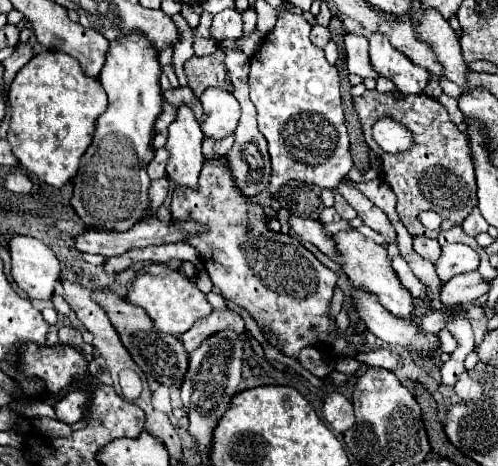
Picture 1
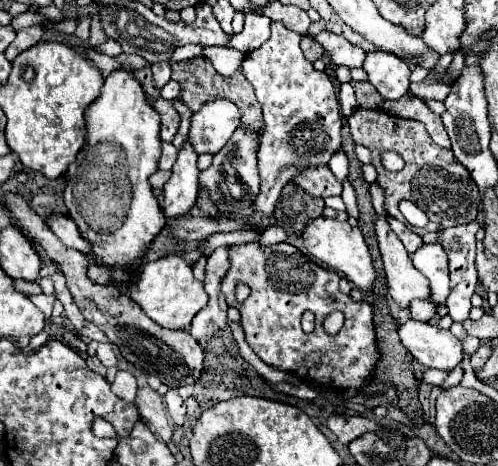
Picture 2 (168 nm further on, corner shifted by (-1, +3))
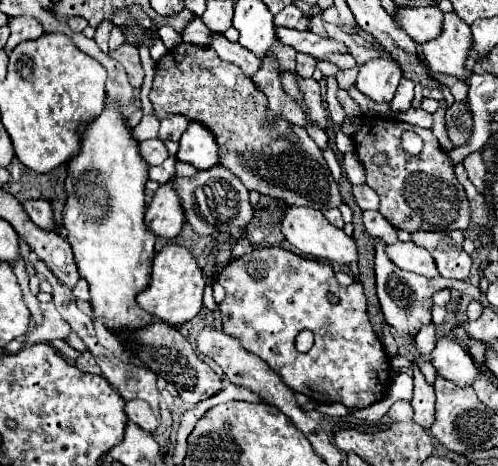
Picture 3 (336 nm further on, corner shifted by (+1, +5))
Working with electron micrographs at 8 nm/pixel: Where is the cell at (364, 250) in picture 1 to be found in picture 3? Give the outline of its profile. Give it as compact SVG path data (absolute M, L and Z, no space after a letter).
M290 207L282 219L282 233L284 237L304 255L314 257L318 261L332 261L342 267L350 267L352 263L358 263L358 245L356 239L346 235L344 229L338 229L332 225L322 211L312 207Z

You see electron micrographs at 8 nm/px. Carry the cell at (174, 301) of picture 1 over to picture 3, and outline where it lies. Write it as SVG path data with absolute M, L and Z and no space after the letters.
M168 245L160 253L156 253L150 283L144 291L138 293L136 301L150 315L170 325L180 325L198 315L198 311L202 309L202 293L204 293L204 279L202 269L196 265L196 259L186 249L178 245Z

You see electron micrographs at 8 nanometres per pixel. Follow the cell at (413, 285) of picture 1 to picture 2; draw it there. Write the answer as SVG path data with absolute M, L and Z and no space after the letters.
M416 301L410 307L410 315L414 321L432 321L432 317L436 315L436 309L432 309L430 301Z

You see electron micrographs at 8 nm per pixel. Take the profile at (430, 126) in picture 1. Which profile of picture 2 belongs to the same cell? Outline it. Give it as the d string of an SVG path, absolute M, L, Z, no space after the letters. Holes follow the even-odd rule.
M356 109L356 113L348 119L348 125L354 143L360 143L372 151L372 165L378 173L376 183L384 189L384 205L390 217L406 221L398 211L398 203L406 199L416 203L428 215L430 221L424 227L426 231L442 231L446 227L466 225L476 219L480 205L480 191L476 183L472 183L466 167L456 161L452 151L438 147L430 139L428 131L420 121L390 117L388 113L376 109ZM384 151L400 153L406 161L404 169L398 173L386 171L380 165L380 153Z

